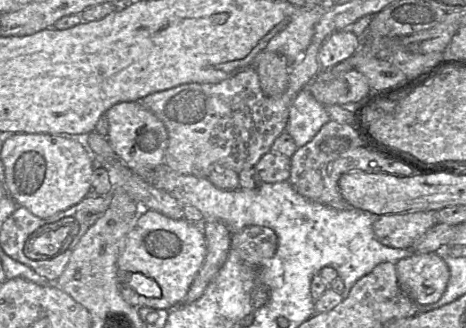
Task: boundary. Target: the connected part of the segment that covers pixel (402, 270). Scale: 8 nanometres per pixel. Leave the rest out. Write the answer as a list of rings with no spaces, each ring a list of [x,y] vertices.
[[[413,252],[396,263],[397,278],[401,289],[420,306],[436,303],[446,290],[450,271],[443,258],[443,253]]]

